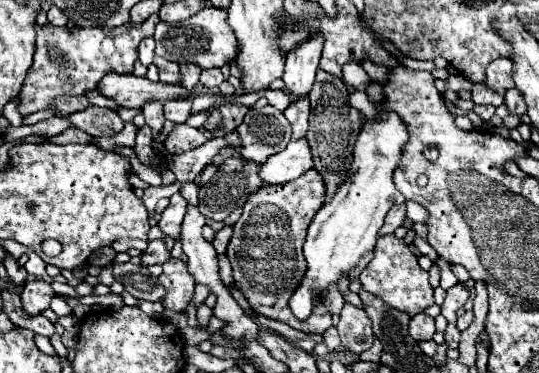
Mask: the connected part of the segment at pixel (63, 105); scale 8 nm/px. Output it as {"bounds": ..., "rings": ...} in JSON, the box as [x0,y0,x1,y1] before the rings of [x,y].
{"bounds":[19,16,159,118],"rings":[[[159,16],[149,18],[143,24],[123,24],[117,28],[57,28],[51,24],[35,26],[35,58],[23,84],[23,96],[19,96],[19,114],[25,118],[37,110],[53,110],[55,116],[69,116],[89,106],[87,92],[97,90],[101,78],[109,72],[131,74],[137,60],[137,46],[147,34],[153,34]]]}

